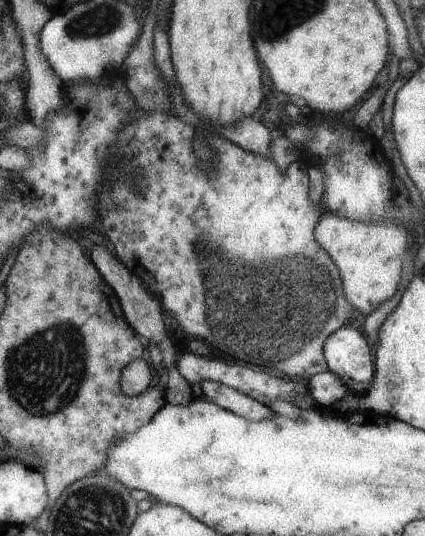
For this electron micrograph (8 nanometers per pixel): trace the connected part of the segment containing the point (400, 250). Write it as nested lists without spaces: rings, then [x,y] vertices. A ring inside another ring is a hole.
[[[324,212],[321,221],[314,229],[316,240],[325,248],[326,254],[337,264],[344,286],[345,298],[352,303],[354,310],[367,315],[390,298],[401,282],[402,256],[406,251],[407,228],[396,222],[358,222],[350,218],[338,218],[336,214]]]

